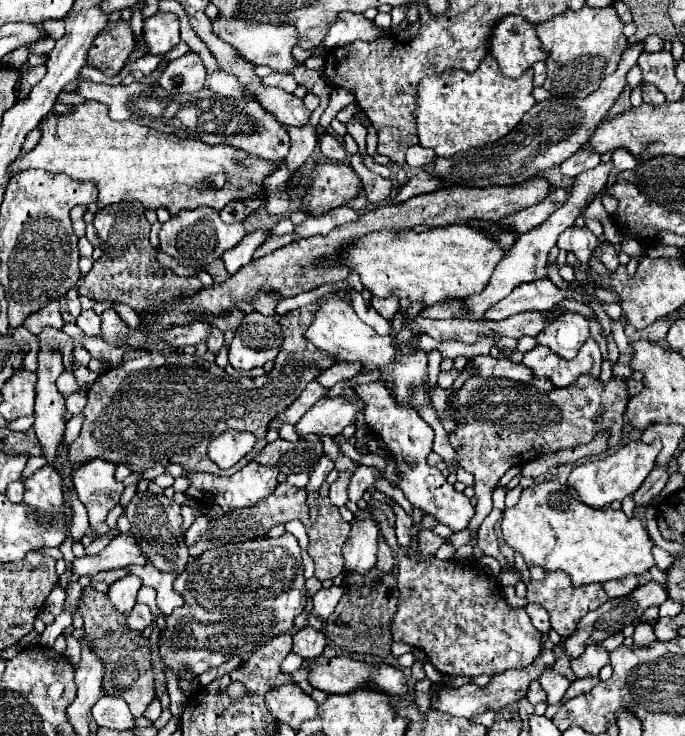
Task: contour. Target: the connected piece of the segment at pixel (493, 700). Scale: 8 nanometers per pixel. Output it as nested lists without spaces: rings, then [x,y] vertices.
[[[542,650],[538,654],[538,658],[534,660],[534,664],[530,664],[528,668],[514,668],[514,670],[506,670],[502,674],[496,674],[492,676],[492,680],[486,684],[486,686],[476,686],[476,684],[464,684],[460,688],[444,688],[440,686],[440,696],[432,694],[432,706],[436,710],[442,710],[442,712],[450,712],[454,716],[464,716],[464,718],[470,718],[474,714],[482,714],[486,710],[494,710],[498,712],[504,704],[512,704],[516,700],[522,700],[526,696],[526,690],[530,686],[532,680],[538,680],[540,674],[544,672],[544,666],[554,666],[556,662],[556,654],[554,650]]]

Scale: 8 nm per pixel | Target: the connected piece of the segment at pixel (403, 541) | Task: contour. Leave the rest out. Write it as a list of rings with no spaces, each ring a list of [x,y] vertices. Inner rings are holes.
[[[386,503],[394,510],[396,514],[396,538],[398,538],[398,544],[400,546],[408,546],[410,544],[410,528],[414,524],[414,518],[404,510],[400,508],[398,504]]]

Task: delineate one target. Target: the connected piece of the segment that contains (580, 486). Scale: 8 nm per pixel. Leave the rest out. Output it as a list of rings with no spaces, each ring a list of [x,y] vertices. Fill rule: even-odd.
[[[630,440],[612,456],[574,466],[568,476],[568,484],[572,484],[578,490],[580,500],[592,508],[608,506],[614,500],[624,500],[626,496],[632,496],[642,486],[644,478],[650,474],[650,470],[656,464],[660,448],[662,448],[660,440],[654,440],[652,444],[646,444],[642,440]]]

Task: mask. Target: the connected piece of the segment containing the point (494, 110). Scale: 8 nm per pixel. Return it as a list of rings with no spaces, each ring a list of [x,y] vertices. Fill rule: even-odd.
[[[490,54],[474,72],[450,70],[438,76],[426,76],[416,88],[414,116],[420,146],[432,148],[440,158],[450,158],[460,150],[496,142],[506,136],[534,104],[532,70],[524,72],[518,80],[506,78]]]

